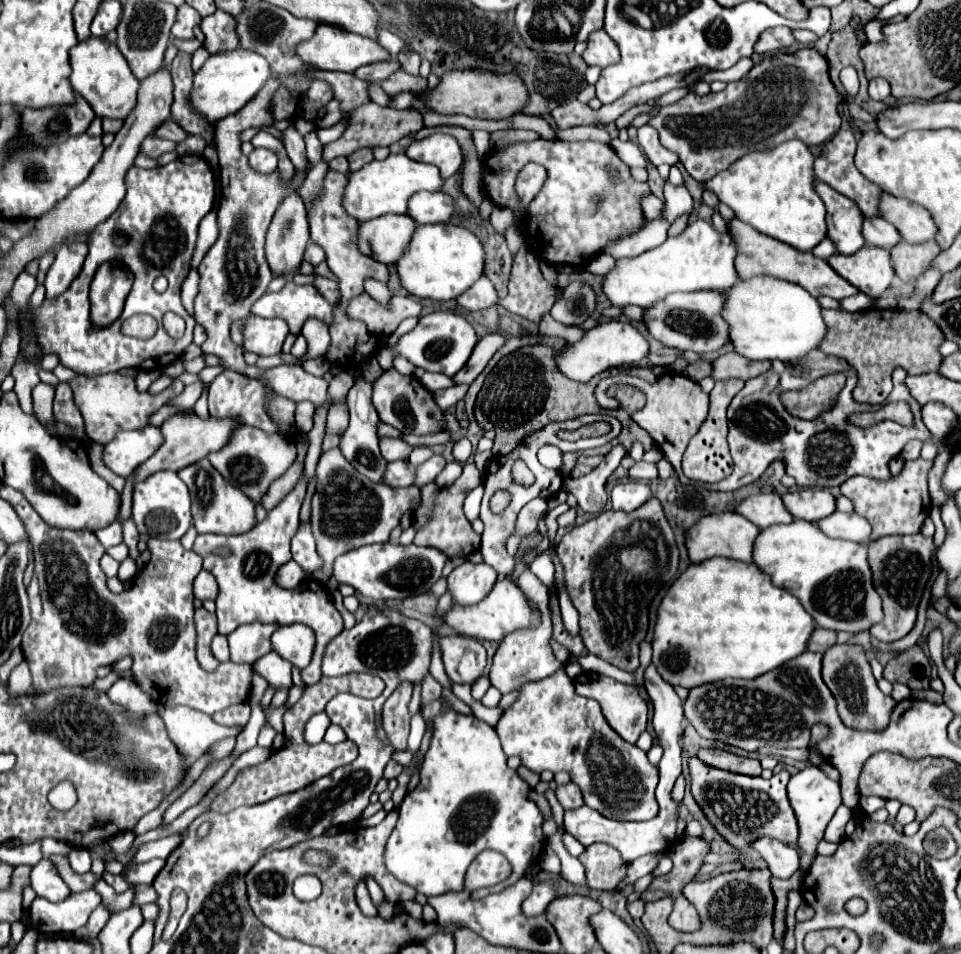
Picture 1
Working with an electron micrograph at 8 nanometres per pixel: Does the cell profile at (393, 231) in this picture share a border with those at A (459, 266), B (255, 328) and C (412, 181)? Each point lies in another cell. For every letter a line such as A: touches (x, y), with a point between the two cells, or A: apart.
A: touches (408, 245)
B: apart
C: touches (384, 215)

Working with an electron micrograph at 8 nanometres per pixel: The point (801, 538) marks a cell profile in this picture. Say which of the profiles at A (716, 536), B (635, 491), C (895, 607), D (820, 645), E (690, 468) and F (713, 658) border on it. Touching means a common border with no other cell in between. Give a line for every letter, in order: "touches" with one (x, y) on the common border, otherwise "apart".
A: touches (754, 546)
B: apart
C: touches (875, 588)
D: touches (826, 628)
E: apart
F: touches (787, 591)

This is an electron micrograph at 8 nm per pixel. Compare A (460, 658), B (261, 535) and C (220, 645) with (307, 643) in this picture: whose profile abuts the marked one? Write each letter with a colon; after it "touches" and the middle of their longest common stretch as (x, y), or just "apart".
A: apart
B: touches (314, 638)
C: apart

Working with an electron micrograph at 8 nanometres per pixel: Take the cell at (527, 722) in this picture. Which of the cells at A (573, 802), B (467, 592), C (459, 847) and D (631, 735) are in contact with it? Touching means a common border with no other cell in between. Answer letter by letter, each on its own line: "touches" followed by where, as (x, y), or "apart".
A: touches (580, 790)
B: apart
C: touches (500, 742)
D: touches (603, 714)

